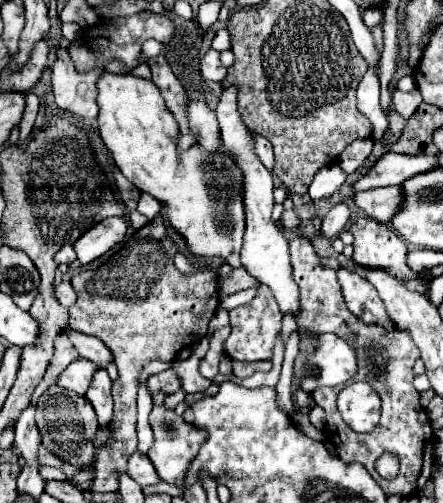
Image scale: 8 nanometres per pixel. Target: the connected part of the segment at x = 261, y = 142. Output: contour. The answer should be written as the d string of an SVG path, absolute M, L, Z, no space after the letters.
M253 131L253 137L255 137L255 151L257 151L257 157L259 157L261 163L271 171L271 169L273 169L273 147L271 147L271 143L269 143L265 137L257 135L255 131Z

